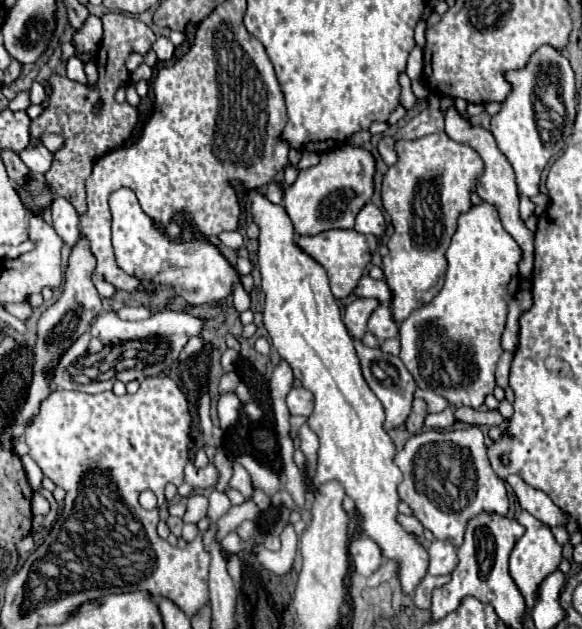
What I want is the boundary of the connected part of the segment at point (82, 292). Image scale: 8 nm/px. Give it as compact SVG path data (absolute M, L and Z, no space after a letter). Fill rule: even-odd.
M80 235L80 239L76 241L76 245L70 251L68 257L68 265L66 265L66 281L64 281L64 291L60 295L60 299L48 307L40 321L38 321L38 341L36 341L36 357L34 357L34 377L32 377L32 385L28 391L28 399L22 405L20 413L16 415L16 423L28 423L28 419L32 415L36 415L40 403L44 401L44 395L50 395L50 387L48 381L44 381L44 371L52 371L52 367L56 367L56 359L60 359L60 355L90 327L90 323L102 313L102 301L100 295L94 287L92 275L96 271L96 257L90 251L88 239L86 235Z

